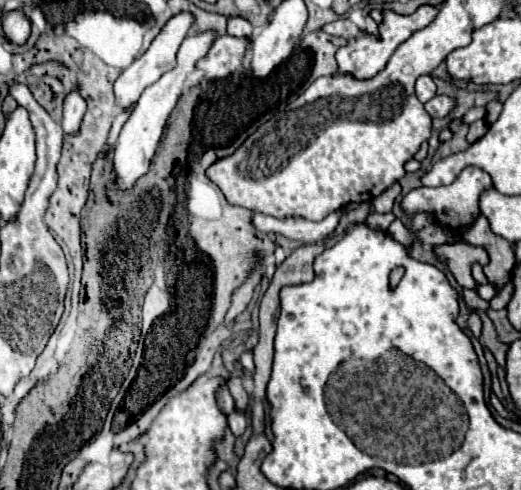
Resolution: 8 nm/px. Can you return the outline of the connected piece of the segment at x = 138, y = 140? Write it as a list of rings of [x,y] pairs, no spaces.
[[[206,30],[206,32],[198,34],[198,36],[188,36],[188,38],[182,42],[180,50],[178,50],[176,66],[174,66],[172,70],[164,72],[164,74],[160,76],[160,80],[156,80],[152,86],[148,86],[148,88],[142,92],[142,96],[140,96],[136,108],[132,110],[130,118],[128,118],[126,124],[122,126],[122,132],[120,132],[118,142],[116,142],[114,158],[112,158],[116,176],[118,176],[116,184],[118,184],[120,188],[130,188],[140,176],[144,176],[144,174],[148,172],[150,160],[152,160],[152,156],[154,156],[154,152],[156,152],[156,146],[158,146],[158,142],[160,142],[162,130],[164,130],[164,126],[166,126],[166,120],[168,120],[172,108],[176,106],[180,94],[182,94],[184,88],[188,86],[188,78],[190,78],[192,72],[196,70],[196,62],[198,62],[200,58],[204,58],[204,54],[208,54],[208,50],[210,50],[210,46],[212,46],[212,42],[214,42],[216,38],[218,38],[216,30]]]

